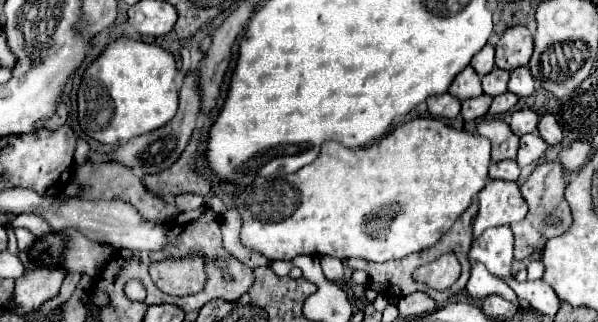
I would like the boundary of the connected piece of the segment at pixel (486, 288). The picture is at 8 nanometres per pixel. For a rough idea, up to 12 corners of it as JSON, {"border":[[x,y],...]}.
{"border":[[481,264],[471,266],[467,294],[477,302],[501,294],[517,304],[515,292],[489,274]]}

